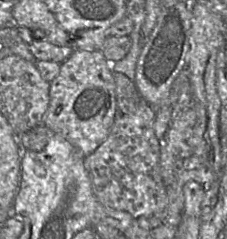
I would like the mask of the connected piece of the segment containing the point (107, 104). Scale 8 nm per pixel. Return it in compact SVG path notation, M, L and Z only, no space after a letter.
M74 49L71 56L61 63L57 77L50 82L49 106L44 115L43 125L62 136L86 157L93 153L110 134L116 109L116 87L112 65L101 51Z

